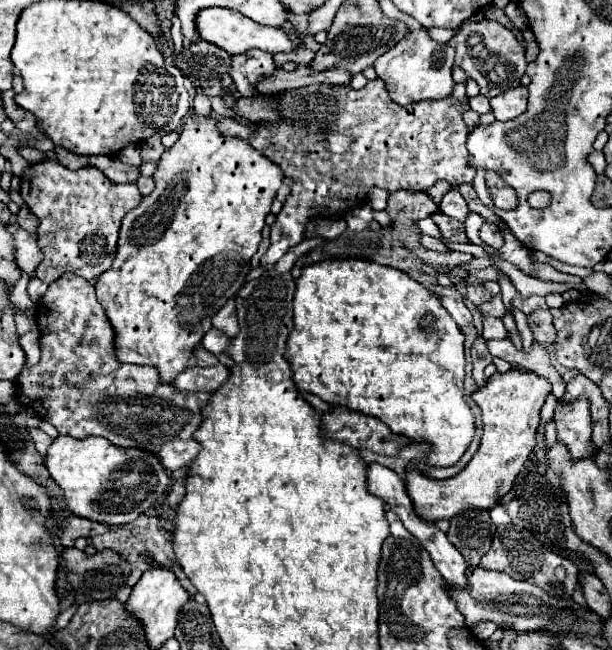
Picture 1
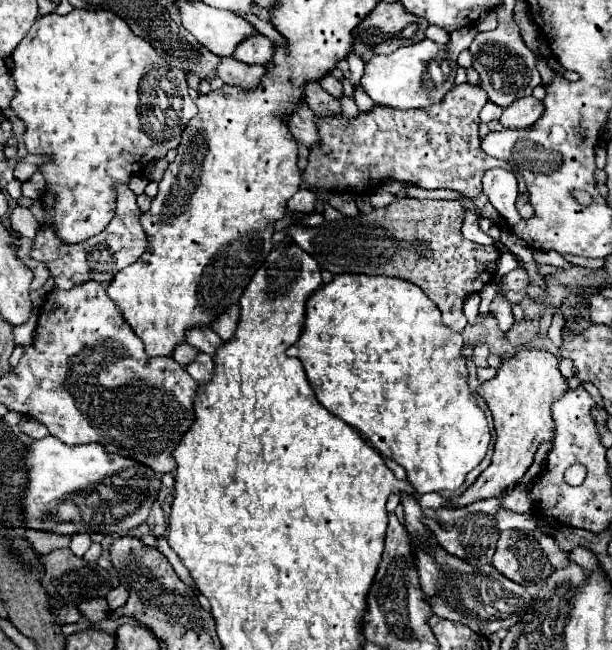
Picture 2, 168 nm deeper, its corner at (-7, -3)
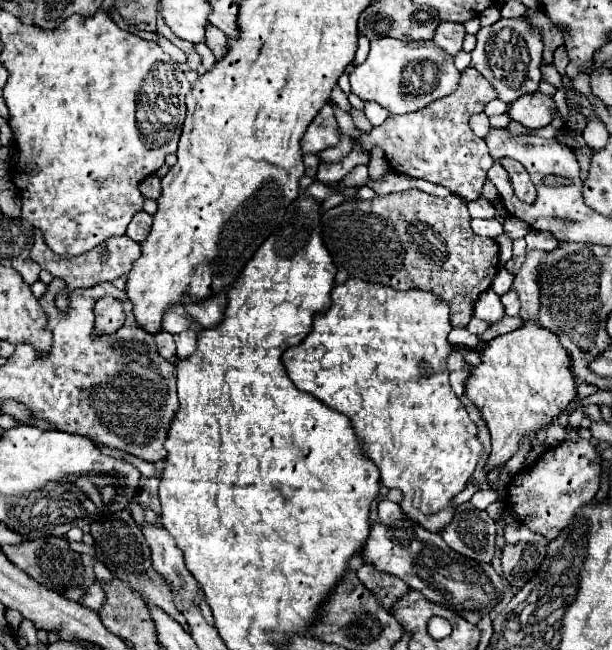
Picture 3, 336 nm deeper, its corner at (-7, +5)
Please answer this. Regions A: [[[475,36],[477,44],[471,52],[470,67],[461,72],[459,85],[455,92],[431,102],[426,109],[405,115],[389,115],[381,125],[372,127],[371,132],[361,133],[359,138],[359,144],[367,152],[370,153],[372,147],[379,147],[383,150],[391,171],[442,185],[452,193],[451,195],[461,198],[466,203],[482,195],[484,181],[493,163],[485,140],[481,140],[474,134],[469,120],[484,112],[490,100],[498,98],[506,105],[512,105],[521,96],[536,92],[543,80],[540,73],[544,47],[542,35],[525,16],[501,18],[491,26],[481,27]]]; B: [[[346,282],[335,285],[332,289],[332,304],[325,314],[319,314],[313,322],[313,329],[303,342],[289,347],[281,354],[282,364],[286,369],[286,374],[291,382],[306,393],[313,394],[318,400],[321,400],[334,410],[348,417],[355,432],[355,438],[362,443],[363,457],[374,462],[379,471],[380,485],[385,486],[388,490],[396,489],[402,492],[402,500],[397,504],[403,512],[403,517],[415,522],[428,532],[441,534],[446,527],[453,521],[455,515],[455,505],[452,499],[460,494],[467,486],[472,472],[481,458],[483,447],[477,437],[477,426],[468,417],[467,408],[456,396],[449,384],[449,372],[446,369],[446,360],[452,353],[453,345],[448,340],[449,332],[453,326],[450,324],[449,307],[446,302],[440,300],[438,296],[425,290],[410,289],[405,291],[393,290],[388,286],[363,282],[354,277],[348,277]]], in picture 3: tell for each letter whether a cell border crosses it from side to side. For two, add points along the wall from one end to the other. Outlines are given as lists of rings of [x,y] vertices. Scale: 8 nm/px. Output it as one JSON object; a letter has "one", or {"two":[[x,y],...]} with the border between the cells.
{"A":{"two":[[470,67],[473,67],[493,87],[497,97]]},"B":"one"}

